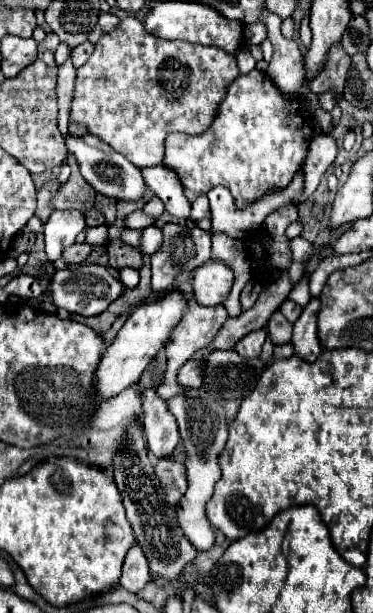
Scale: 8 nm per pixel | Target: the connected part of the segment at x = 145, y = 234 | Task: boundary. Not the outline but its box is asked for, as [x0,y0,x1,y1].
[141,226,161,254]

